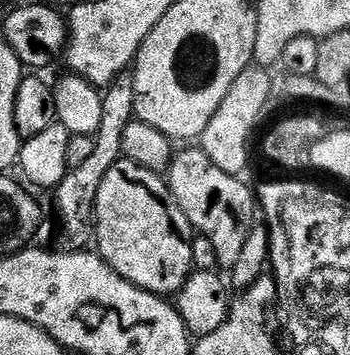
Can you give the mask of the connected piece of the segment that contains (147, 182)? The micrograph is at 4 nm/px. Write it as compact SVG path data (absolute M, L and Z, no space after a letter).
M123 157L116 165L112 165L112 169L108 169L108 173L104 173L104 181L100 181L100 189L96 193L94 239L97 254L113 271L120 273L120 277L154 295L173 296L182 289L187 277L193 274L193 236L191 223L170 192L167 180L159 172L144 169Z

